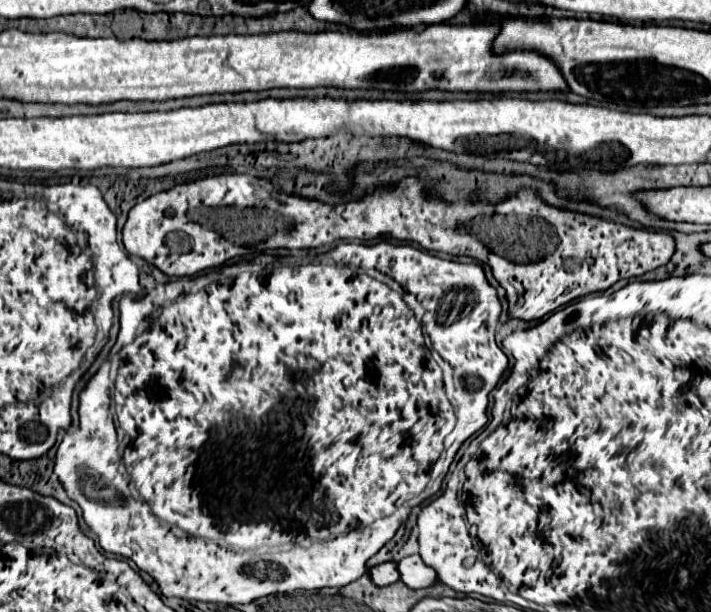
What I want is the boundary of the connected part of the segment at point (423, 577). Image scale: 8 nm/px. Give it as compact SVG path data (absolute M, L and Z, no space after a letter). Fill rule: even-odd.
M413 554L413 556L407 556L403 558L399 564L397 564L397 570L399 570L399 576L401 576L401 582L413 590L417 588L429 588L437 574L433 568L429 568L419 554Z

